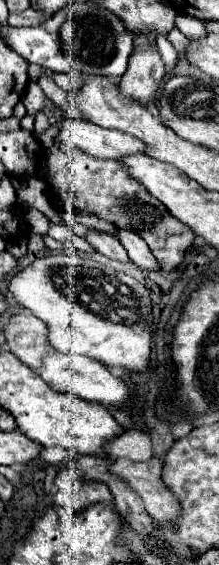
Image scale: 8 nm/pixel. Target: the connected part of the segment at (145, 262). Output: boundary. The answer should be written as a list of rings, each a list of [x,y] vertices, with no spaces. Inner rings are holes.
[[[117,230],[117,234],[119,234],[119,242],[125,246],[129,258],[131,258],[139,268],[143,268],[143,270],[153,270],[153,272],[159,268],[159,266],[157,266],[157,258],[153,258],[149,246],[145,244],[145,240],[143,240],[139,234],[135,234],[133,230]]]

